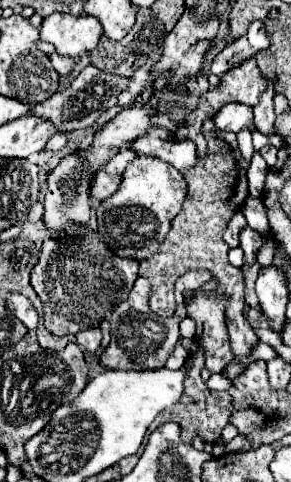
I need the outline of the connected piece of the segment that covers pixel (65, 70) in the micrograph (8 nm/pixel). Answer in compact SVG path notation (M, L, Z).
M52 54L52 56L50 56L50 60L52 60L54 70L56 70L60 76L70 76L70 74L74 72L74 68L76 68L76 60L74 60L74 58L70 58L70 56Z

